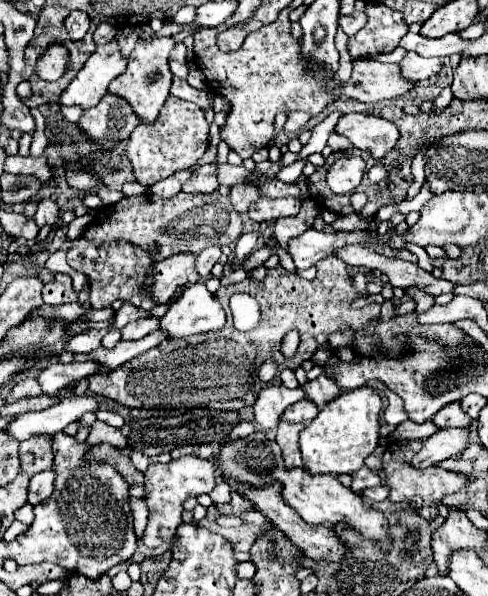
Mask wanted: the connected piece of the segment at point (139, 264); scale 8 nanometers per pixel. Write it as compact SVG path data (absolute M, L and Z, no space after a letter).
M79 236L67 250L67 262L73 270L83 272L91 280L89 302L93 308L107 308L113 300L129 302L145 312L151 312L157 306L151 298L151 288L145 286L147 278L153 272L153 254L141 250L139 246L129 246L129 242L103 242L103 246L97 246L95 242Z

